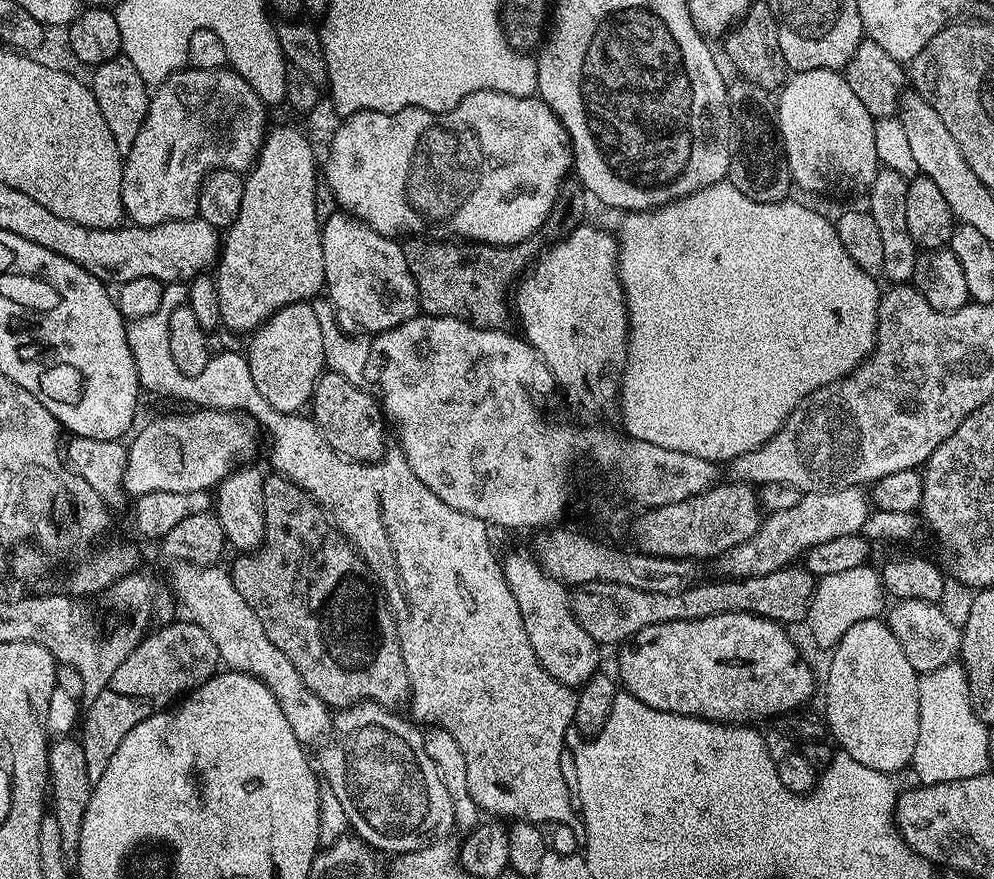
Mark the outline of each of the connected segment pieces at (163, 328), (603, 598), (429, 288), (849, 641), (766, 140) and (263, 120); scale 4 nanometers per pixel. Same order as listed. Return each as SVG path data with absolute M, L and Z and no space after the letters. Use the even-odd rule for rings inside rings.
M168 282L164 284L164 297L162 302L158 306L158 310L154 310L154 314L146 314L146 318L138 318L131 321L128 324L128 342L130 348L130 354L134 356L134 366L138 370L138 378L140 379L140 387L145 393L157 392L160 396L173 396L176 400L185 400L188 406L195 406L197 409L213 408L219 412L239 412L241 414L247 414L261 429L265 428L266 431L272 435L272 445L268 448L268 460L272 463L271 471L273 473L282 475L287 480L292 480L304 491L312 495L314 500L320 504L321 508L328 513L333 524L339 528L342 533L352 545L355 545L360 541L360 518L364 518L364 498L366 498L366 492L372 490L376 492L378 490L378 514L380 514L380 524L382 524L382 530L386 534L386 540L388 540L388 546L390 546L390 552L392 552L392 560L394 564L380 564L380 576L378 577L383 589L384 595L388 597L388 602L392 606L392 611L396 617L396 629L398 630L398 638L400 639L400 649L402 650L402 658L404 659L404 665L406 666L406 674L410 680L410 686L408 691L410 693L410 713L413 721L419 722L424 726L435 726L446 730L446 734L454 734L454 742L458 742L458 746L462 746L462 754L466 758L466 782L468 783L468 793L474 803L476 803L477 809L483 810L484 808L488 812L493 812L493 817L504 818L500 816L512 816L516 820L526 820L530 824L537 826L545 826L544 824L572 824L577 823L578 812L574 807L574 796L570 791L570 780L564 777L564 768L560 765L560 759L565 759L566 756L566 737L569 735L570 729L573 727L576 718L576 692L571 688L567 688L562 682L558 682L554 678L550 678L550 674L546 674L546 670L538 662L538 658L534 654L534 650L530 646L530 638L526 638L526 626L522 626L522 610L518 610L518 602L514 602L514 594L510 594L510 586L506 586L506 578L504 577L504 568L501 561L498 559L498 552L492 549L492 544L488 541L488 532L490 532L489 525L485 524L483 520L474 518L474 514L466 514L462 510L454 510L454 506L446 506L446 502L442 502L442 498L438 498L438 494L434 494L434 490L430 490L422 482L418 482L418 474L414 474L414 470L410 470L410 462L406 462L403 452L399 450L385 451L384 457L374 464L357 464L355 460L349 460L340 455L331 448L326 442L326 438L320 429L316 426L316 421L309 418L304 414L289 414L287 412L279 412L274 410L274 406L270 406L270 402L266 402L266 398L262 398L262 394L258 394L258 390L254 386L254 378L250 378L250 370L248 369L248 357L241 354L240 356L236 352L220 352L217 354L209 355L206 362L206 370L202 370L202 374L182 374L182 370L178 370L178 366L174 366L174 358L170 354L170 334L168 333L168 323L170 322L170 314L175 308L181 307L187 301L188 298L188 284L184 282ZM472 564L478 564L480 568L480 596L478 596L478 602L488 602L488 612L484 612L484 628L470 628L470 624L466 622L458 622L458 618L448 618L448 606L450 610L458 610L458 614L464 614L466 612L466 592L460 590L460 588L470 588L470 580L466 580L466 574L472 572ZM444 584L452 584L452 586L446 586L450 592L450 596L456 596L456 598L450 598L450 600L456 600L454 604L452 602L444 602L446 594L444 594Z
M803 566L779 568L770 574L751 576L749 578L720 578L713 584L698 582L691 588L674 594L654 594L646 590L634 590L634 586L626 586L618 582L586 582L575 585L571 593L572 613L574 618L594 638L597 644L619 646L638 630L646 630L646 626L654 626L662 622L675 620L697 620L710 618L714 614L727 612L752 612L756 616L765 616L778 624L793 626L805 619L808 607L812 605L812 596L816 592L817 577Z
M456 238L405 240L408 241L403 241L402 247L406 254L406 266L410 266L410 274L416 283L419 311L425 316L465 320L476 328L503 329L507 325L504 323L508 316L510 320L510 289L542 251L541 245L536 245L536 242L502 248L498 244L461 242Z
M876 620L857 622L850 626L846 634L836 643L831 653L832 665L828 668L828 685L823 685L824 709L822 715L827 721L827 731L831 739L838 745L845 756L854 758L854 762L862 762L862 766L870 766L870 770L878 770L889 774L897 774L907 769L914 758L914 746L920 744L920 676L910 666L910 658L906 658L906 650L898 646L898 638L887 626L876 629ZM880 720L880 740L868 740L868 724L876 724Z
M736 78L728 84L732 131L738 135L732 146L727 179L735 188L742 190L748 200L776 206L789 199L791 192L788 191L793 191L794 185L788 159L784 157L783 147L774 135L774 108L771 103L768 105L768 96L769 89L743 78Z
M185 66L179 72L172 73L170 78L166 78L151 93L148 101L148 113L144 119L142 130L138 130L138 138L134 138L134 146L130 146L130 150L123 157L124 173L122 174L122 190L120 193L122 194L125 217L138 228L153 228L162 222L170 222L171 220L193 219L197 215L196 207L200 197L200 185L203 184L208 173L216 171L217 168L230 168L233 172L243 173L252 167L256 155L260 152L260 147L264 144L264 137L270 128L268 112L269 109L260 101L255 90L238 73L232 71L231 67L225 66L218 70L202 70L201 68Z

